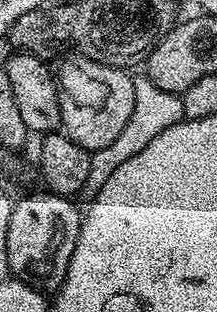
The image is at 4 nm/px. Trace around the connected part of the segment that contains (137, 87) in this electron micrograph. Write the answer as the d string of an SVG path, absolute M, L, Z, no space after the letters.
M145 74L135 75L133 79L133 110L124 130L120 132L112 144L91 153L90 179L93 183L106 182L120 164L124 164L132 156L136 156L137 152L146 148L156 136L160 136L165 128L170 128L183 121L183 104L179 95L165 92L164 89L153 84Z

